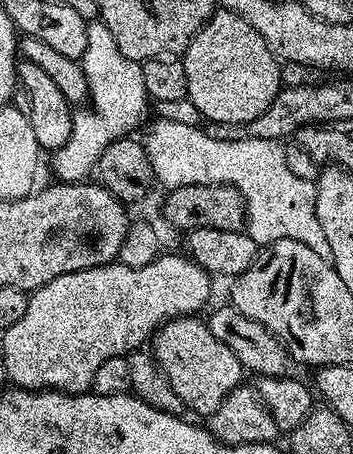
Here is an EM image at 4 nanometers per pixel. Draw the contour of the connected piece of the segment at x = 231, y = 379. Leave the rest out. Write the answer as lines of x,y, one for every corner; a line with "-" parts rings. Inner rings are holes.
182,317
167,321
154,333
151,350
159,369
163,369
167,381
171,381
171,389
179,393
190,412
202,417
213,415
242,382
243,368
239,357
215,338
204,318

